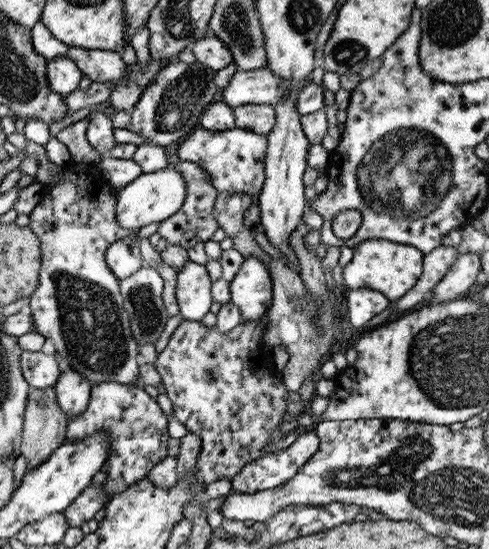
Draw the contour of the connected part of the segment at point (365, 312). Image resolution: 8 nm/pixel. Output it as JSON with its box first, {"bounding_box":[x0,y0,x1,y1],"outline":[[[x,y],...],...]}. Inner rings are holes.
{"bounding_box":[346,289,390,327],"outline":[[[351,289],[346,293],[347,319],[355,327],[365,326],[372,317],[383,313],[390,300],[374,289]]]}

